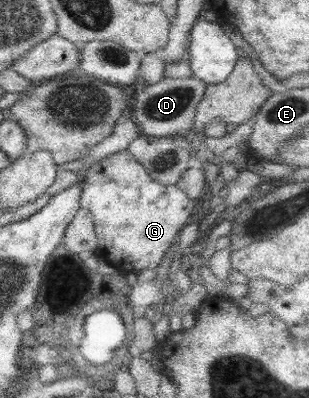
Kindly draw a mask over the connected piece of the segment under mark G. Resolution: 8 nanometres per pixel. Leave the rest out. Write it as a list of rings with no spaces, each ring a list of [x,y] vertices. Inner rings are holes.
[[[128,150],[102,158],[89,166],[84,176],[79,201],[94,217],[98,238],[94,252],[118,272],[156,269],[200,204],[188,198],[177,184],[163,186],[156,182]]]

